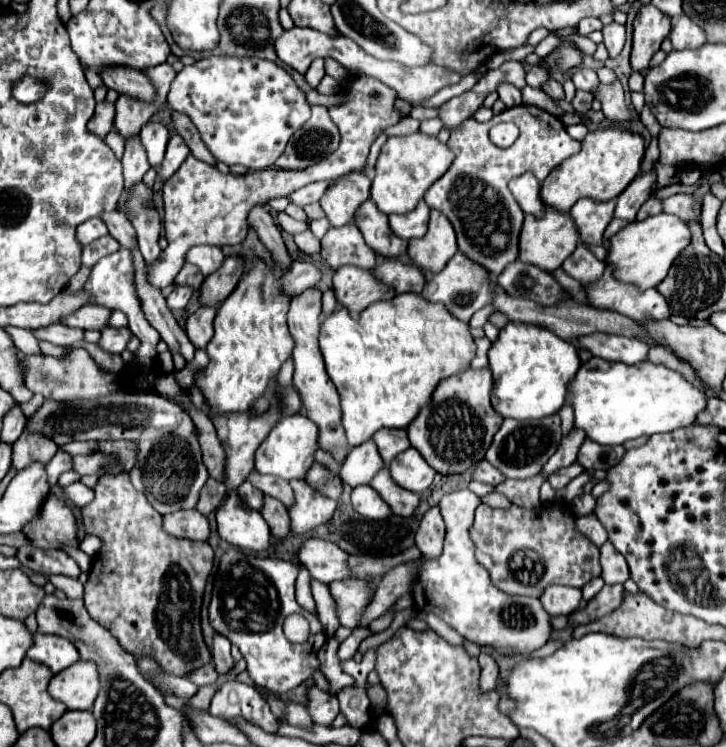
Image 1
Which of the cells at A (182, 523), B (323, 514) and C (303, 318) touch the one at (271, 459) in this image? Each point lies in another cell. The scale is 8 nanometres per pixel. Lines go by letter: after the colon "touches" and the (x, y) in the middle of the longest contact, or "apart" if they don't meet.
A: apart
B: touches (296, 479)
C: touches (315, 424)

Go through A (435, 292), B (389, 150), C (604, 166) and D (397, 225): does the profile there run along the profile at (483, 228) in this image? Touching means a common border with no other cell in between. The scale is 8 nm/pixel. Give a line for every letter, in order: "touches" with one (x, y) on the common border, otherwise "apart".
A: touches (475, 263)
B: touches (444, 172)
C: touches (561, 162)
D: touches (427, 203)

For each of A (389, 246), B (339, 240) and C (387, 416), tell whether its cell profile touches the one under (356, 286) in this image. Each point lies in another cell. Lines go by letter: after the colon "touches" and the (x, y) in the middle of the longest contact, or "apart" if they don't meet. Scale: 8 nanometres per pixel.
A: apart
B: touches (354, 264)
C: touches (361, 311)

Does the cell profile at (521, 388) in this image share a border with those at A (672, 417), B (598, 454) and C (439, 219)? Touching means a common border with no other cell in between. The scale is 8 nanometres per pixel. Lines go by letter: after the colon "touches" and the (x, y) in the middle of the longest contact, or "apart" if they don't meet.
A: touches (571, 380)
B: apart
C: apart

